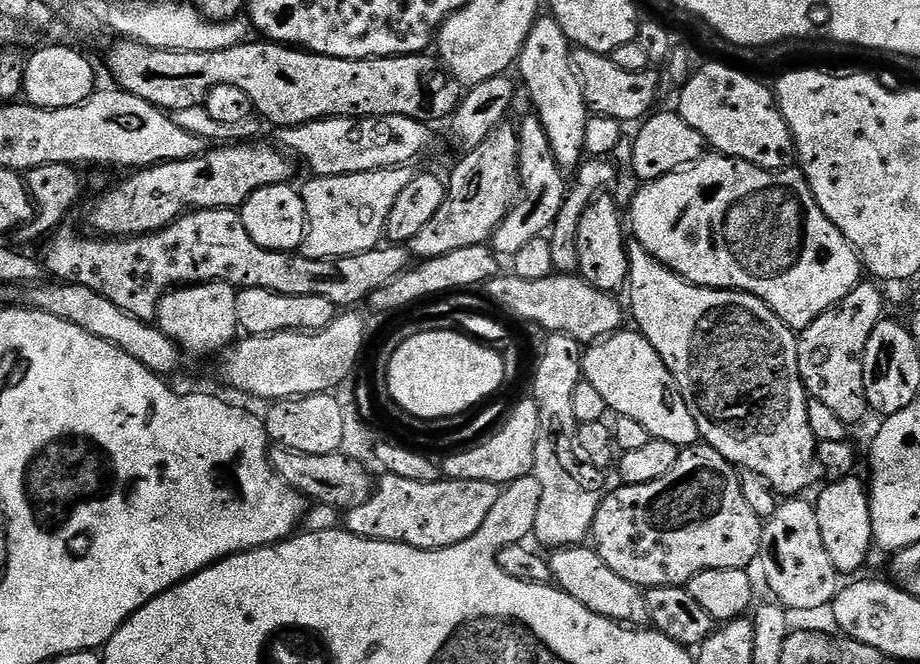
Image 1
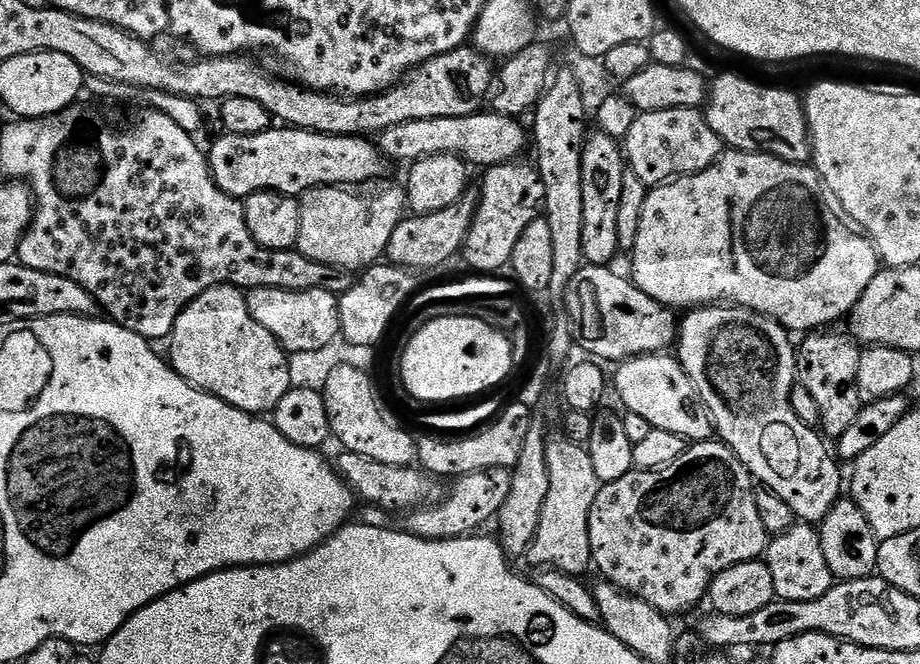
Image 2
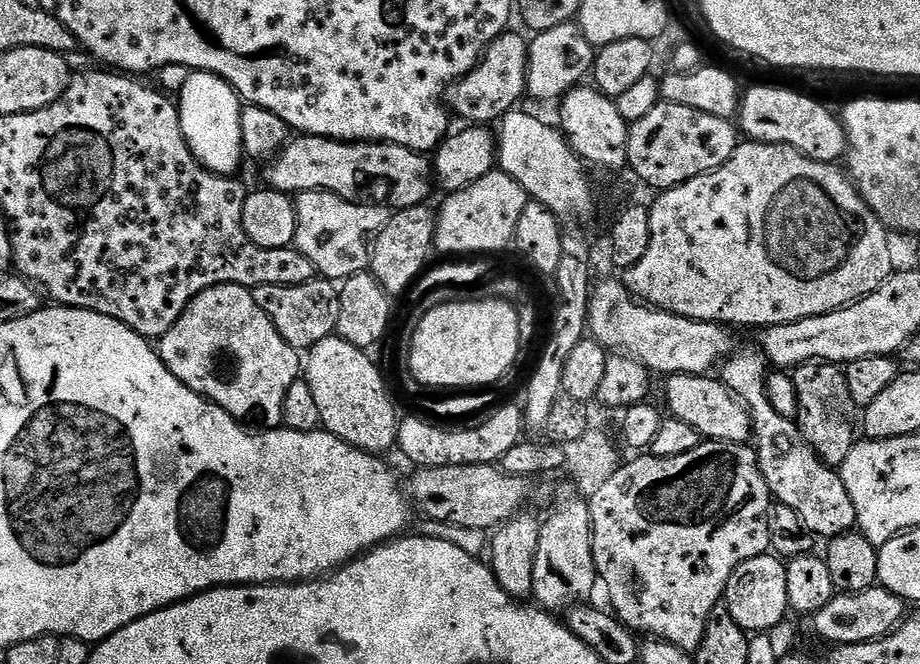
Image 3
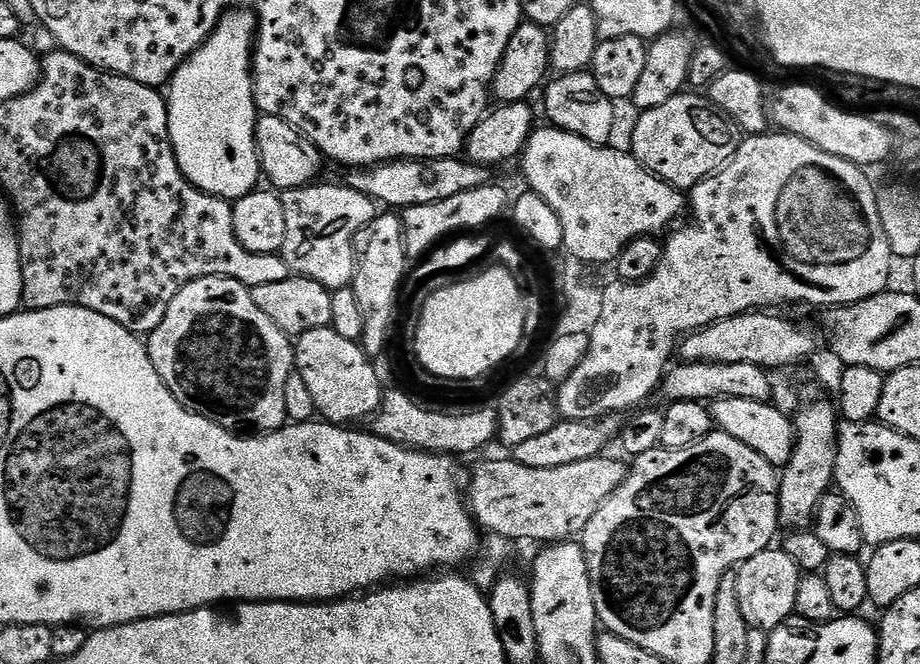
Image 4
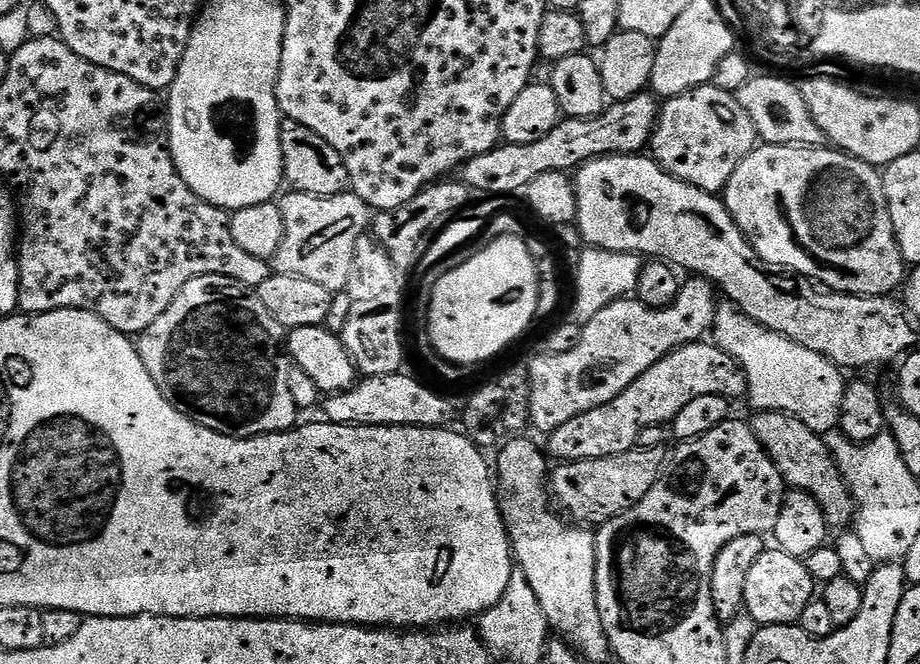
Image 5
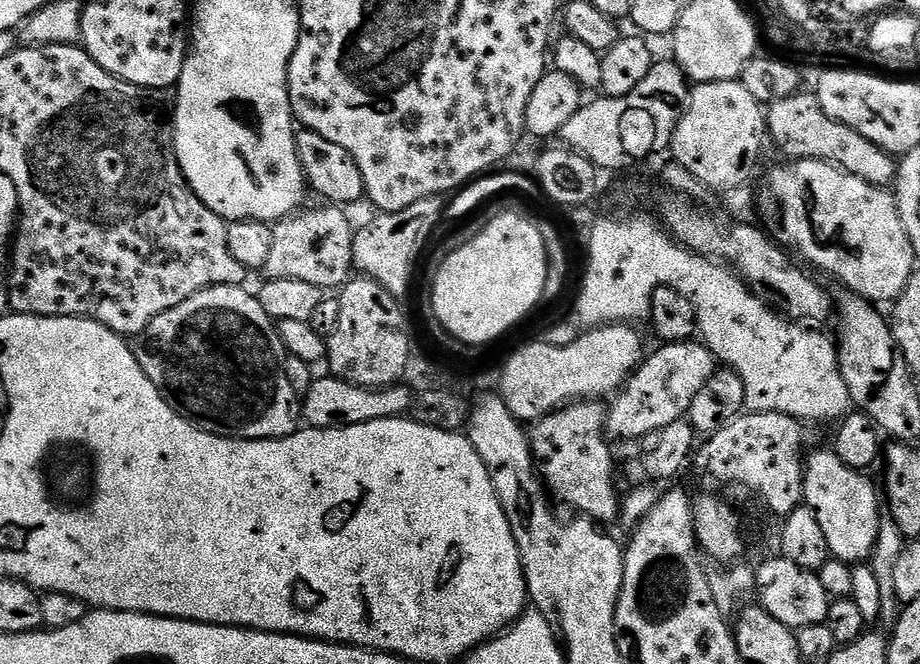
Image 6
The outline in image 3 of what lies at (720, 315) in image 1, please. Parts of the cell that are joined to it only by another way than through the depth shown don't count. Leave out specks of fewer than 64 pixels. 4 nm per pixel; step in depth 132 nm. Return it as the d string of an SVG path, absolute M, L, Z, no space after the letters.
M733 351L723 361L718 376L752 417L756 460L760 463L768 488L779 503L790 506L790 510L794 510L794 514L802 518L813 537L831 538L853 531L856 528L854 502L850 502L850 494L846 494L846 486L839 471L821 462L818 454L802 438L795 420L782 418L782 414L774 410L766 383L770 375L770 365L765 360L763 351L755 351Z

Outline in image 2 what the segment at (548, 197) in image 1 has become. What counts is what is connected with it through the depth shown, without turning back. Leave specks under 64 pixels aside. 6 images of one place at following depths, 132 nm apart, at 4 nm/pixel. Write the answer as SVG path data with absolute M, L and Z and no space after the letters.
M509 162L506 164L495 164L493 168L487 169L483 173L484 185L478 188L478 203L476 213L472 219L470 230L464 239L462 257L469 264L471 271L476 274L496 274L499 268L507 269L512 263L514 245L518 242L518 237L530 222L534 222L542 212L544 207L544 183L540 177L540 171L531 163Z

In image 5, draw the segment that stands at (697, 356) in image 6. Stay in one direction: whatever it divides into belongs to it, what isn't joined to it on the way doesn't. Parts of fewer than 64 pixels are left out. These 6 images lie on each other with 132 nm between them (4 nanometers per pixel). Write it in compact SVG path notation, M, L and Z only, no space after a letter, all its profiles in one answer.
M712 342L687 344L654 362L646 374L630 382L630 386L626 386L618 398L606 402L606 406L594 406L594 410L586 410L578 414L578 418L570 418L570 422L562 422L562 426L547 433L546 452L556 462L597 460L626 454L639 445L642 430L659 429L660 424L671 425L673 418L688 403L694 402L694 398L702 398L702 394L743 397L747 390L748 378L733 356Z

